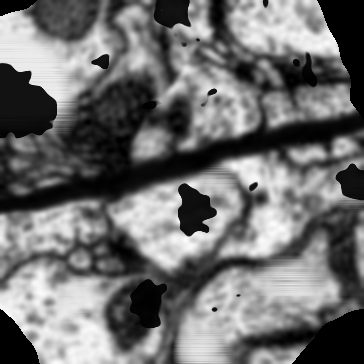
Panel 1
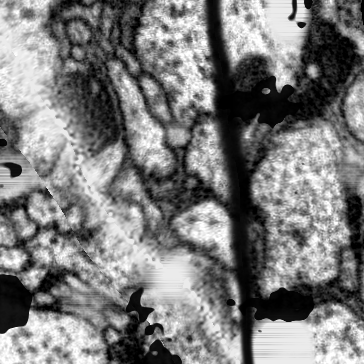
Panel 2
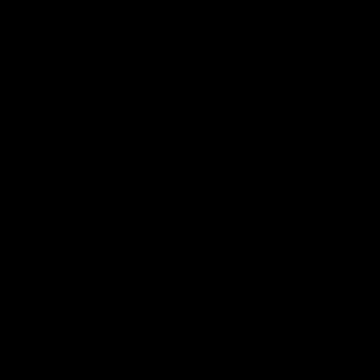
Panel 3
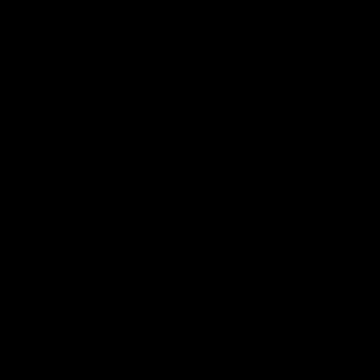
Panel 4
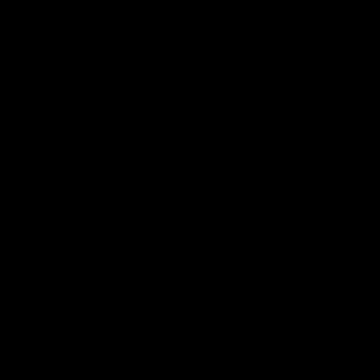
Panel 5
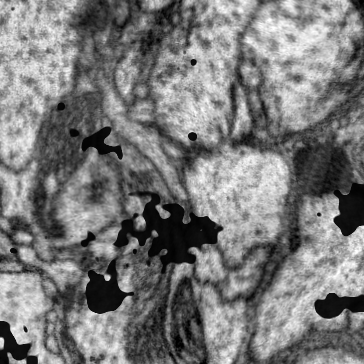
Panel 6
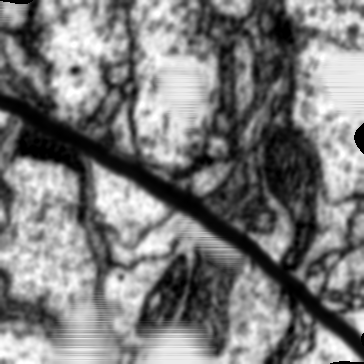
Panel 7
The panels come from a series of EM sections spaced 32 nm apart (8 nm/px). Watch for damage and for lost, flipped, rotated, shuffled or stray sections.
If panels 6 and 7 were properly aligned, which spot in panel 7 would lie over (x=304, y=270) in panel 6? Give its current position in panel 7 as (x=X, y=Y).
(x=65, y=240)

